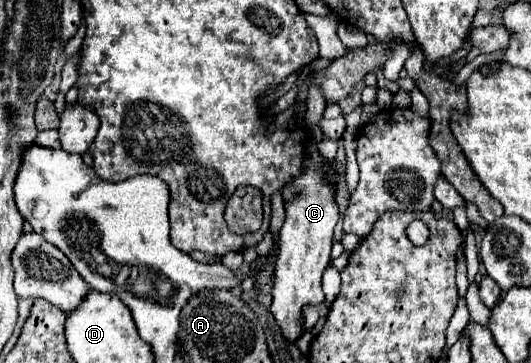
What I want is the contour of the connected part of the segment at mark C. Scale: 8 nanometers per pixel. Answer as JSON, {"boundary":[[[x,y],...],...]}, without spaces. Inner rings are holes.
{"boundary":[[[310,148],[304,170],[296,178],[294,184],[282,188],[282,194],[286,198],[286,220],[278,236],[278,256],[276,256],[276,268],[274,268],[274,280],[272,280],[272,314],[282,330],[282,336],[286,342],[296,344],[296,340],[304,334],[304,320],[302,320],[302,308],[308,304],[322,304],[324,292],[322,292],[322,274],[330,264],[330,248],[332,248],[332,232],[338,222],[338,206],[334,200],[334,192],[326,182],[322,182],[322,166],[328,160],[318,156],[316,148]]]}

